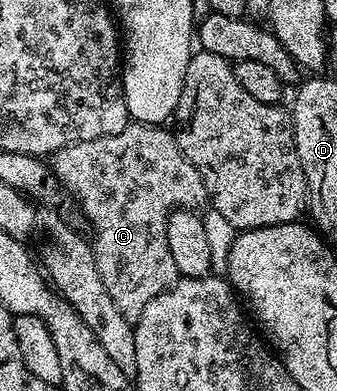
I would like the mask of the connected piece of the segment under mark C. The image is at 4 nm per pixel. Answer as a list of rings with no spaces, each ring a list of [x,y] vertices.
[[[131,122],[124,130],[120,130],[120,134],[108,134],[88,142],[75,142],[67,148],[59,149],[52,156],[53,179],[58,184],[62,183],[82,203],[82,212],[94,231],[92,247],[96,270],[100,270],[100,278],[108,294],[112,294],[116,310],[120,310],[120,314],[124,314],[124,318],[131,322],[140,318],[144,306],[156,298],[156,294],[168,290],[180,279],[176,262],[172,262],[172,253],[168,250],[166,217],[171,210],[198,206],[194,204],[207,199],[206,187],[196,166],[184,158],[177,135],[168,129],[169,127],[156,124]]]

